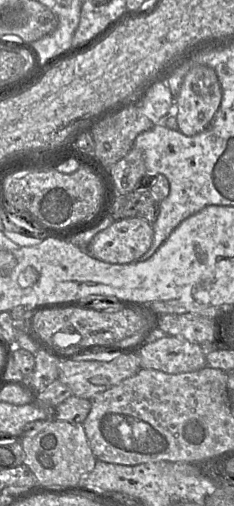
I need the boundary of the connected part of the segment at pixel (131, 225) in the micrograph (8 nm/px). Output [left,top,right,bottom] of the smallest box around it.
[87,218,154,264]

